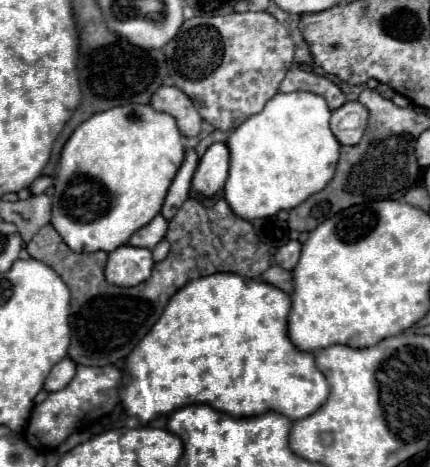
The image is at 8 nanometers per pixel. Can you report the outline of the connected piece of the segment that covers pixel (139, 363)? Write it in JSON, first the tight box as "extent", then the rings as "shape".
{"extent":[120,272,328,424],"shape":[[[220,272],[188,282],[170,298],[160,320],[126,358],[120,380],[124,412],[138,418],[140,424],[192,404],[208,404],[234,418],[250,418],[276,410],[290,420],[298,420],[316,412],[328,398],[328,382],[316,370],[314,354],[298,352],[292,346],[286,330],[288,312],[290,296],[260,280]]]}

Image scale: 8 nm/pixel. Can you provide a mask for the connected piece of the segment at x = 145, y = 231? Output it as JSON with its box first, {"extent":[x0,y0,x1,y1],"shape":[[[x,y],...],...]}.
{"extent":[128,214,168,250],"shape":[[[158,214],[148,226],[144,226],[136,234],[132,234],[128,244],[130,246],[148,246],[152,250],[164,238],[166,230],[168,230],[168,220],[162,214]]]}

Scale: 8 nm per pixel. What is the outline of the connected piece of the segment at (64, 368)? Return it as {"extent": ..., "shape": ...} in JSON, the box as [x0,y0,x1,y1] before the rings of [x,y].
{"extent":[44,358,76,392],"shape":[[[64,358],[64,360],[60,360],[60,362],[50,370],[44,388],[46,388],[48,392],[62,390],[64,386],[68,386],[68,382],[74,378],[74,374],[76,374],[76,364],[74,364],[70,358]]]}

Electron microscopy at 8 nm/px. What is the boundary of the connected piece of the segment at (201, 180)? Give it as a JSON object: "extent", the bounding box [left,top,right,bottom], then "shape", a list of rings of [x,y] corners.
{"extent":[192,144,228,198],"shape":[[[212,144],[200,158],[192,178],[192,192],[212,198],[228,178],[228,148],[226,144]]]}

